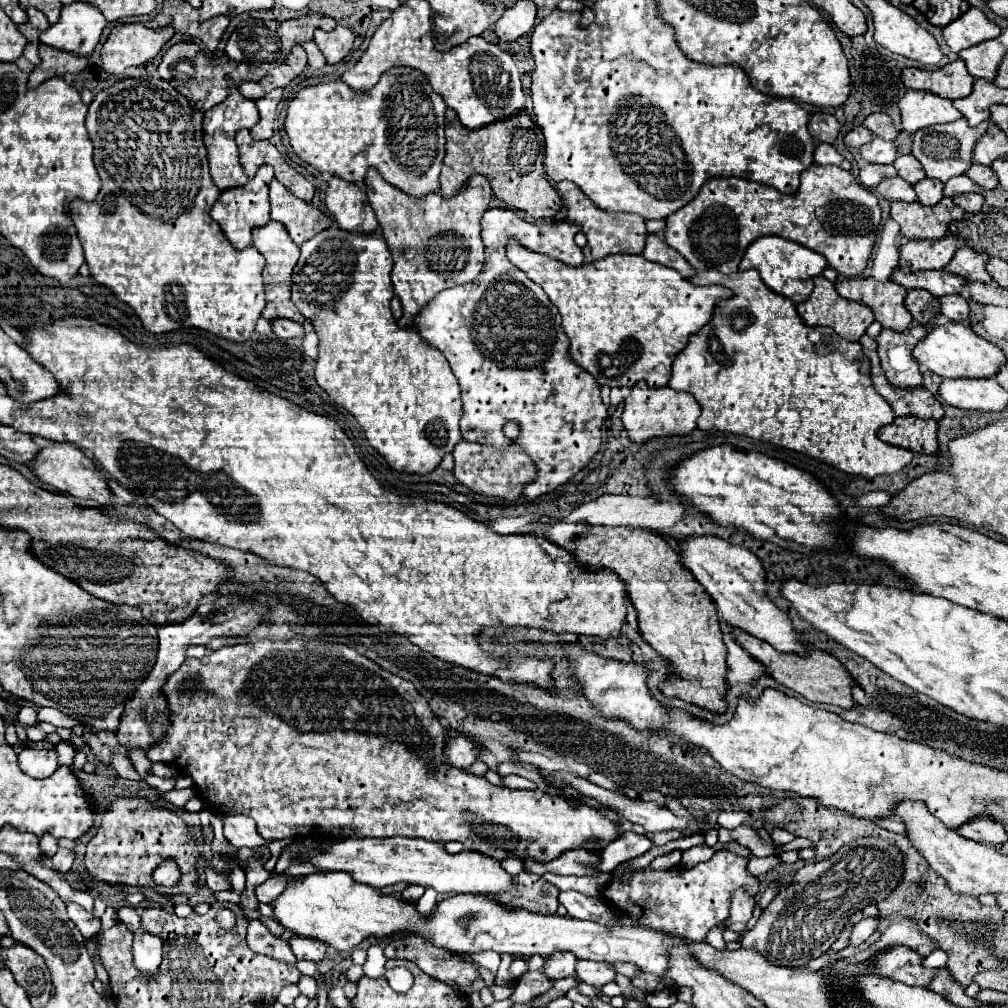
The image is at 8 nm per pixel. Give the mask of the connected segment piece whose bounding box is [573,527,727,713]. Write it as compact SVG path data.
M587 527L575 537L575 549L573 549L575 561L583 565L587 571L599 571L599 569L611 569L615 571L627 585L631 603L637 609L637 621L639 631L643 639L661 655L669 665L669 681L661 683L659 689L667 697L683 699L691 705L697 705L701 709L707 709L711 713L725 713L725 691L727 691L727 647L723 643L723 631L719 625L719 615L715 611L713 599L703 591L701 583L695 581L695 577L681 567L677 551L671 549L671 545L655 531L649 529L633 529L633 527Z

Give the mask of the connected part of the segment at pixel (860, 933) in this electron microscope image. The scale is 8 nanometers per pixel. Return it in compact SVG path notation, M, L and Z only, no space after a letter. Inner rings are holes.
M863 919L859 925L853 927L853 933L849 937L849 945L857 947L869 939L869 935L877 929L877 919Z

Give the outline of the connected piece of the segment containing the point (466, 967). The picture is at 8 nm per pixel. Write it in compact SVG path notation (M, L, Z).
M403 937L389 941L387 959L413 961L433 979L439 979L451 987L459 987L463 993L469 993L473 979L479 977L479 971L473 963L457 959L451 951L439 949L423 937Z

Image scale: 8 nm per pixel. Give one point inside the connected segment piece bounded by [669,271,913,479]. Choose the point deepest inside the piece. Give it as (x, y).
(753, 370)

